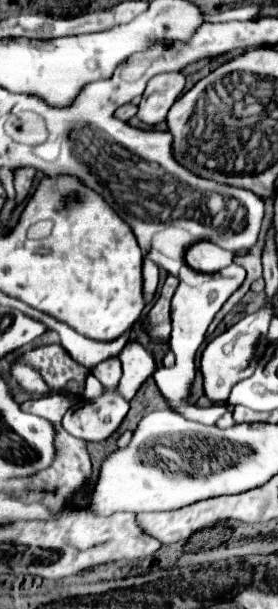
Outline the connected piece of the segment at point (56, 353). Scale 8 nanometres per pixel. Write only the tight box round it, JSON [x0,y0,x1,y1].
[18,345,90,401]

